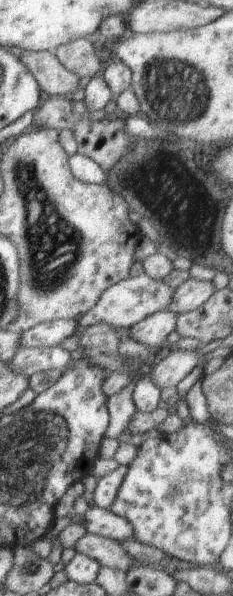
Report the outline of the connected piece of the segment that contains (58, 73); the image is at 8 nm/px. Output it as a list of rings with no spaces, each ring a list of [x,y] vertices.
[[[23,51],[20,63],[27,65],[28,71],[36,78],[44,96],[72,96],[84,81],[61,66],[53,51]]]

